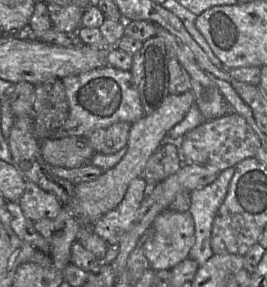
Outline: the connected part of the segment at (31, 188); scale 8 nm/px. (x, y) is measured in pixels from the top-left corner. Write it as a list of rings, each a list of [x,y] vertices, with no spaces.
[[[27,180],[18,204],[26,218],[33,222],[41,219],[55,219],[62,209],[58,198],[37,184]]]

